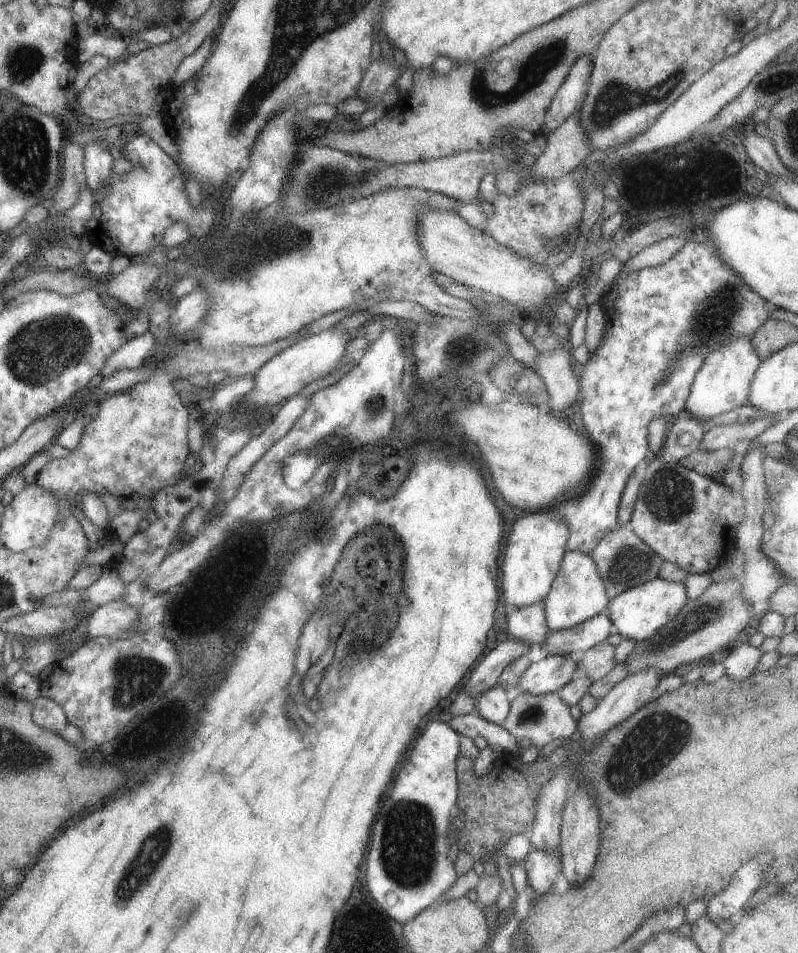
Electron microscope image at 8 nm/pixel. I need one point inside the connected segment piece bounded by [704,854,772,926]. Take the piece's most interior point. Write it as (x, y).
(728, 903)

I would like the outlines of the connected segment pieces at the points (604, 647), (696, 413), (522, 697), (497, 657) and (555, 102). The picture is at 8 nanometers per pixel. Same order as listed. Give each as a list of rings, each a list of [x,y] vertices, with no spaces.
[[[605,641],[584,651],[569,652],[569,658],[575,662],[576,675],[594,681],[607,674],[616,664],[613,658],[614,648]]]
[[[735,336],[722,349],[709,350],[693,378],[687,400],[685,400],[684,412],[691,414],[693,418],[707,421],[716,415],[745,405],[749,382],[751,382],[755,370],[759,368],[759,364],[761,361],[755,354],[755,350],[751,348],[751,336],[749,338]]]
[[[519,693],[509,703],[509,712],[505,715],[505,720],[502,720],[501,725],[517,741],[527,739],[530,742],[529,746],[535,745],[540,752],[547,752],[557,743],[567,741],[576,729],[576,721],[571,718],[569,707],[561,702],[556,693],[541,696]]]
[[[513,638],[503,640],[479,660],[461,691],[467,692],[470,698],[477,700],[479,694],[483,696],[483,692],[497,685],[498,676],[511,660],[523,656],[528,650],[527,642],[513,640]]]
[[[584,54],[570,66],[568,75],[553,95],[545,111],[542,122],[543,130],[551,131],[558,127],[581,106],[588,87],[591,69],[592,54]]]

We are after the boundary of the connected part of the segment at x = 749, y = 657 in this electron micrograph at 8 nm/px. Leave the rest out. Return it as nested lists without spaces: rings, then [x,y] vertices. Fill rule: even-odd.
[[[747,644],[733,646],[725,651],[721,658],[724,674],[732,681],[741,682],[755,673],[757,661],[762,652],[757,647]]]

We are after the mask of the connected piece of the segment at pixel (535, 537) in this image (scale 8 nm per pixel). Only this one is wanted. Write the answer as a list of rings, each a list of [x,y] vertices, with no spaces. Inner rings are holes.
[[[552,511],[527,513],[513,522],[501,560],[501,594],[507,613],[545,598],[562,562],[566,541],[567,524],[557,520]]]

